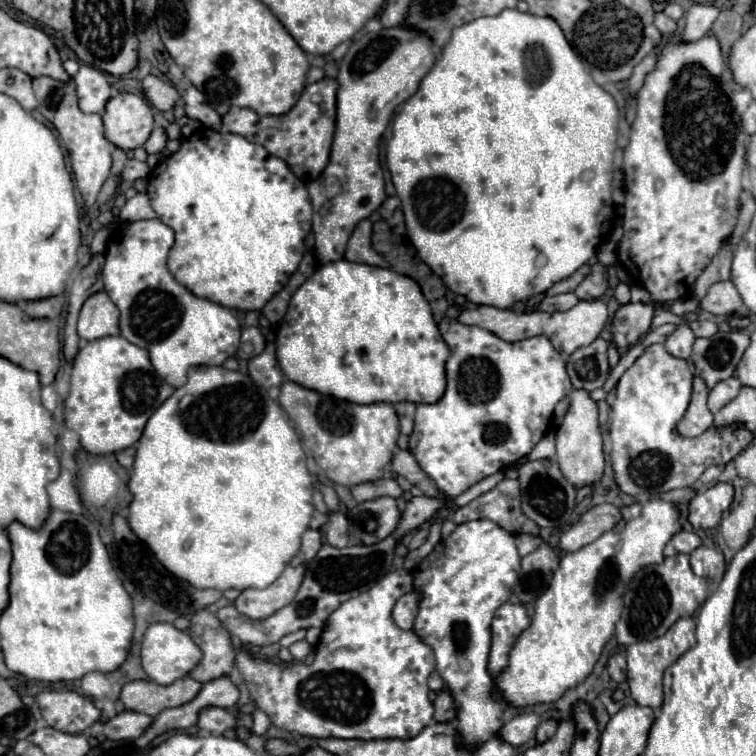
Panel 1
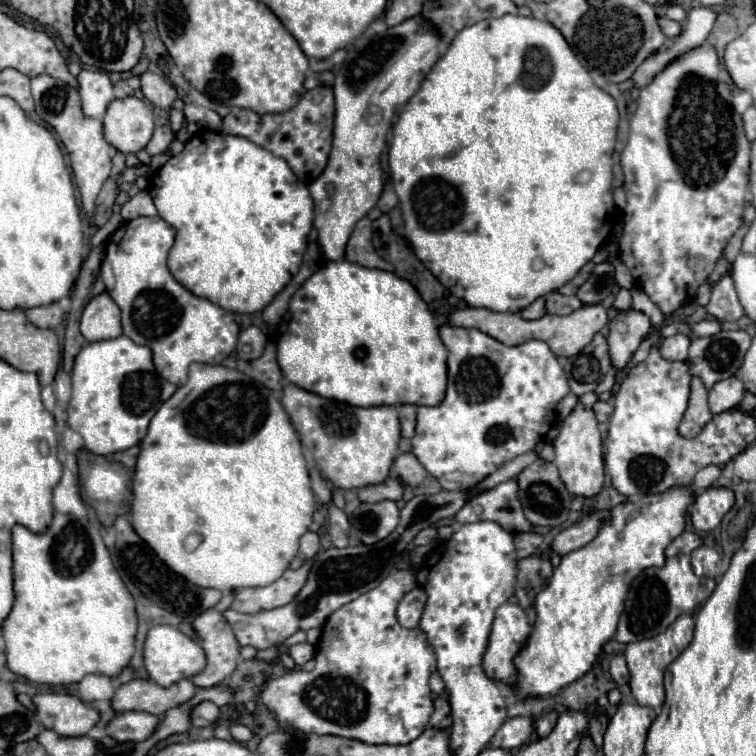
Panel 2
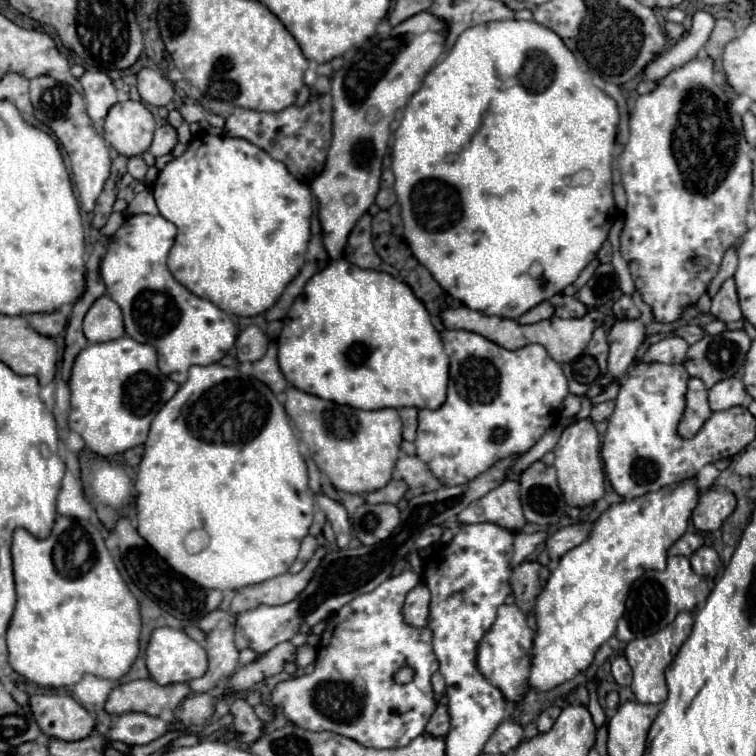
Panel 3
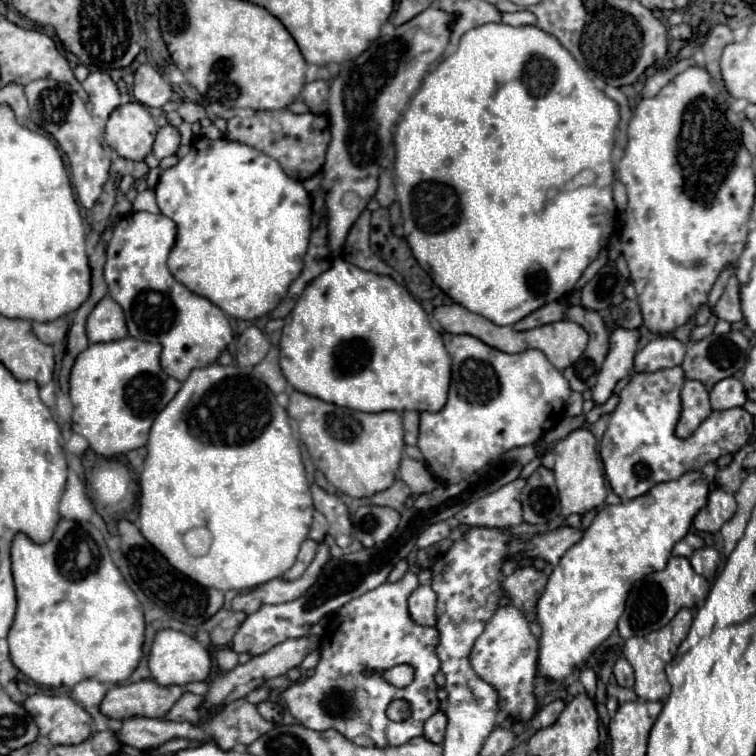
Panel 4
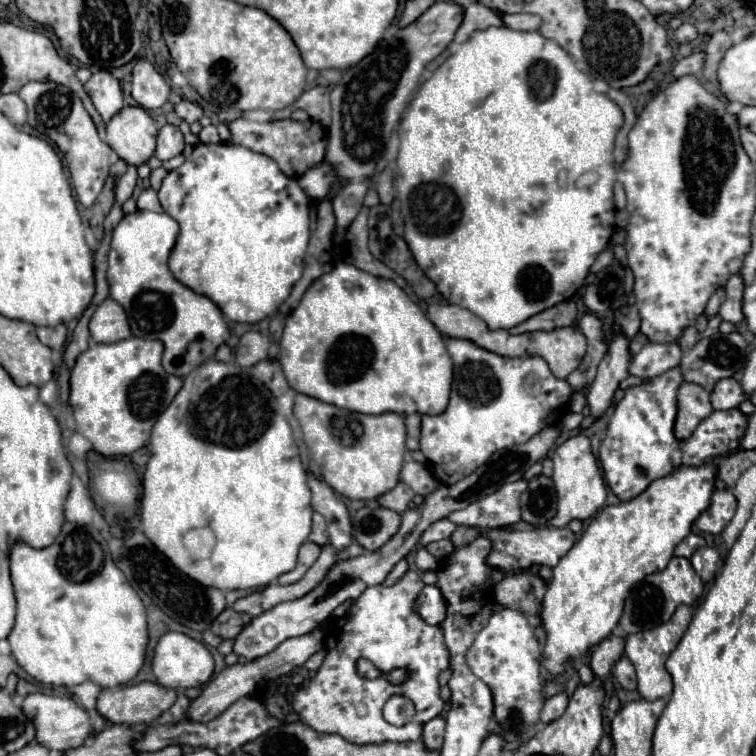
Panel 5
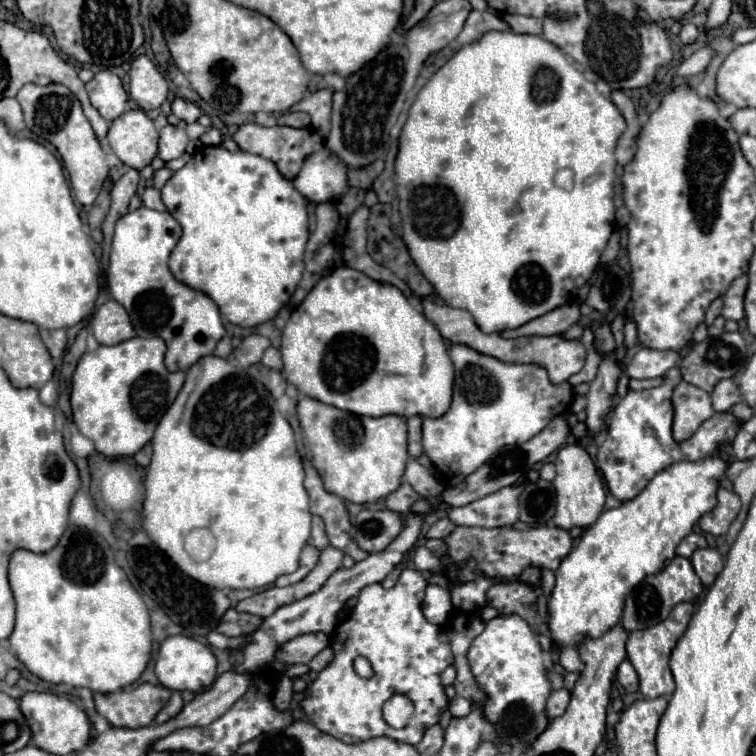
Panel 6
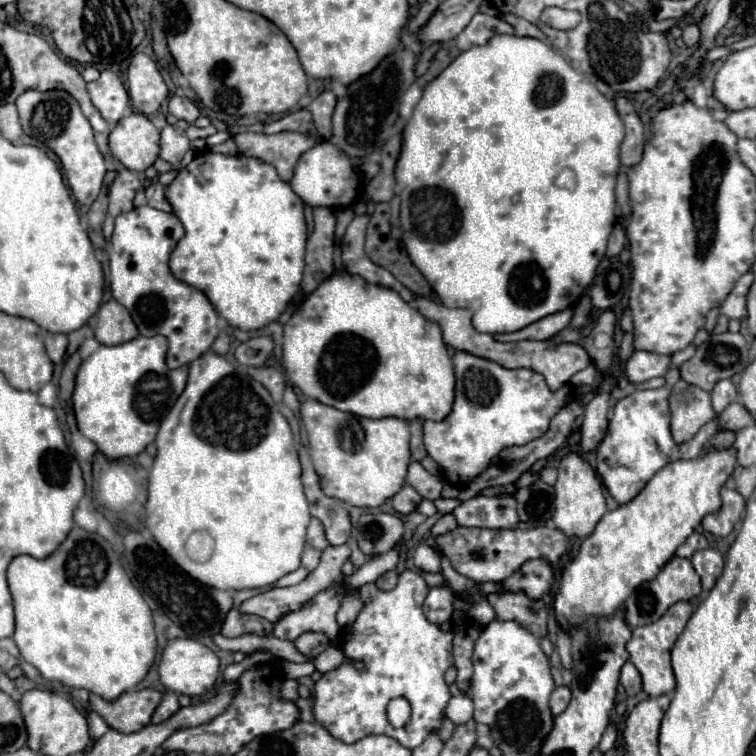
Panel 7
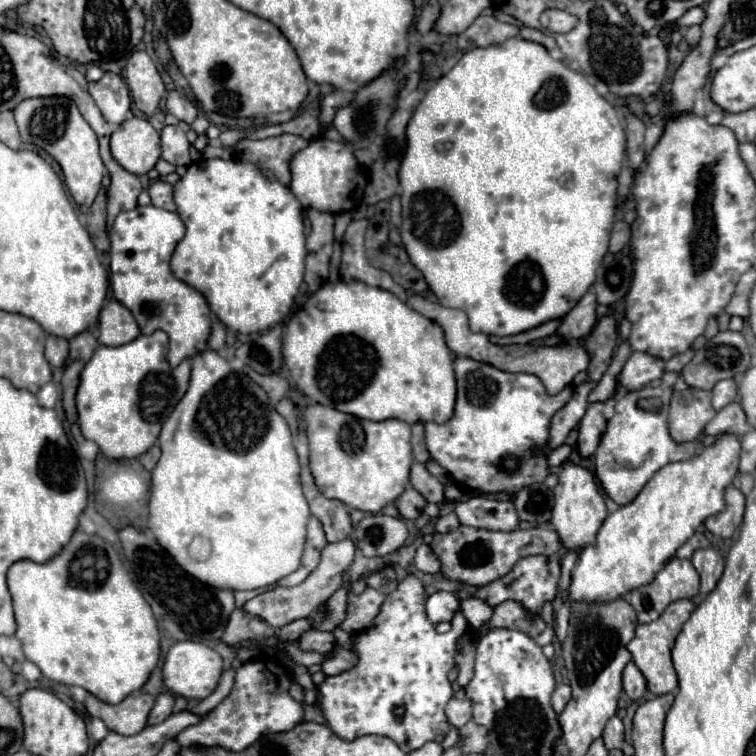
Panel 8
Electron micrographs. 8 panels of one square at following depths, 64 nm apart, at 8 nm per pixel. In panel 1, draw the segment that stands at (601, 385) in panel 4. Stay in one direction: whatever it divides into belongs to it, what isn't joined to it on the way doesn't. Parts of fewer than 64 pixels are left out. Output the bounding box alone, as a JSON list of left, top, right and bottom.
[610,304,654,356]

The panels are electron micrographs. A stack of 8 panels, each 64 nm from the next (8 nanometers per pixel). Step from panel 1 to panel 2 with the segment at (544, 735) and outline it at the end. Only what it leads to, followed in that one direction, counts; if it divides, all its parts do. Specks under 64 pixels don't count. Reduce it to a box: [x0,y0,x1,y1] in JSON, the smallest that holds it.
[536,710,558,736]

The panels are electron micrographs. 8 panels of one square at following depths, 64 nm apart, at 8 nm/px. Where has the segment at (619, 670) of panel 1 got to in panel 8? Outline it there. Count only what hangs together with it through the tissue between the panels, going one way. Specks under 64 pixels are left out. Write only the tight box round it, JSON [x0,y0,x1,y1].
[624,662,646,700]

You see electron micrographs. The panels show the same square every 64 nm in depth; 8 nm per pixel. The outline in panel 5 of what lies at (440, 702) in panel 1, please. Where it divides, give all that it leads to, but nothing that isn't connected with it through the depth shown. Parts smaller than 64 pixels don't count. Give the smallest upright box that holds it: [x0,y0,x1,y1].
[422,716,444,750]

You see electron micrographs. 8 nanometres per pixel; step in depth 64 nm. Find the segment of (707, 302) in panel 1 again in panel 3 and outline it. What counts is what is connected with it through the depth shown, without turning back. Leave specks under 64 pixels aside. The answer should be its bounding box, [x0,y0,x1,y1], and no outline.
[712,278,742,322]

